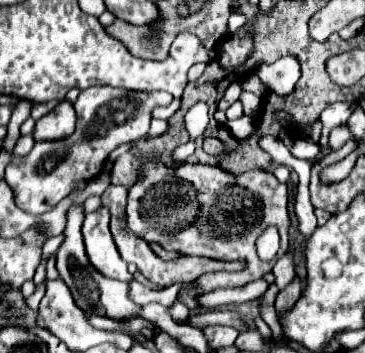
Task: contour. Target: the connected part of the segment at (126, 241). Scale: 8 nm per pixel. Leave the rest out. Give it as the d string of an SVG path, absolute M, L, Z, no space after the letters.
M108 186L108 190L102 194L102 204L110 208L110 214L112 214L112 220L110 220L110 230L112 230L112 236L114 236L114 242L116 242L116 248L120 252L120 256L126 260L126 262L134 262L138 266L138 270L144 274L146 280L150 280L152 284L156 284L158 288L168 288L172 284L180 284L180 282L190 282L190 280L196 280L200 274L205 272L218 272L222 270L226 271L241 271L245 268L246 263L244 261L234 262L216 262L216 260L210 260L210 258L198 258L198 256L180 256L172 262L164 262L162 258L158 258L150 244L144 240L144 238L138 238L130 228L126 228L126 196L128 196L128 190L126 188L120 188L120 186Z

